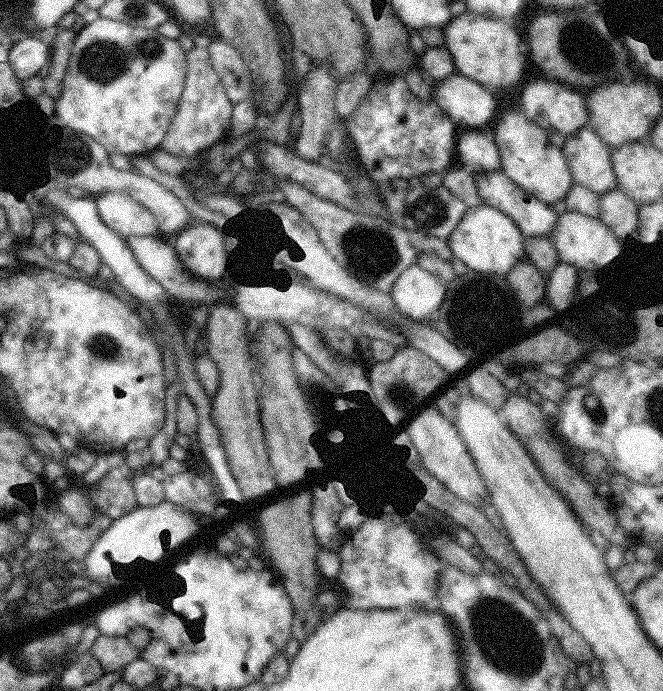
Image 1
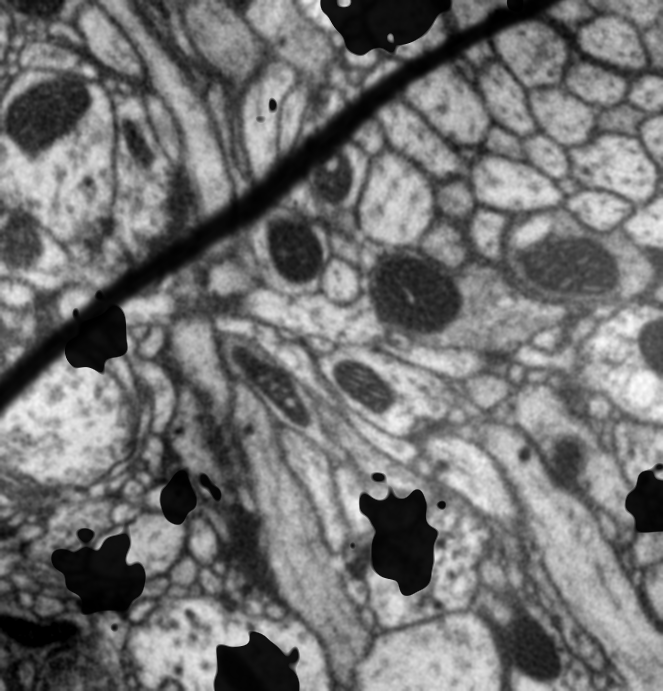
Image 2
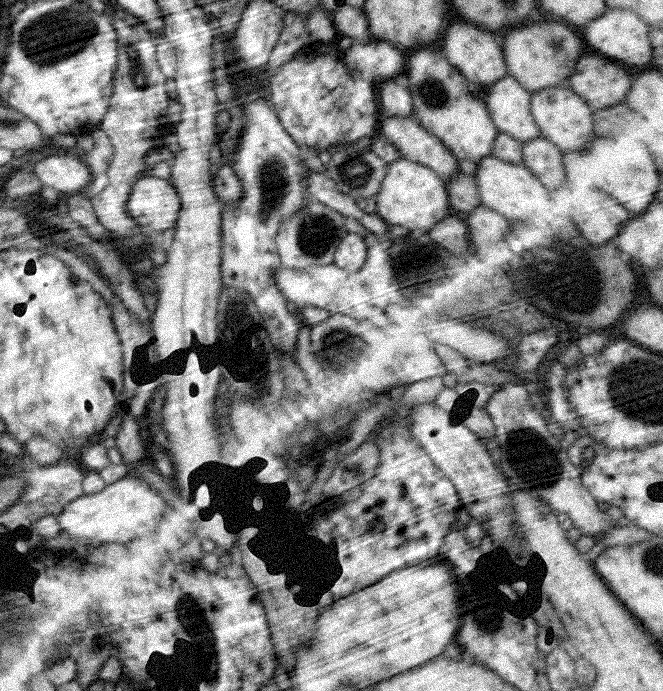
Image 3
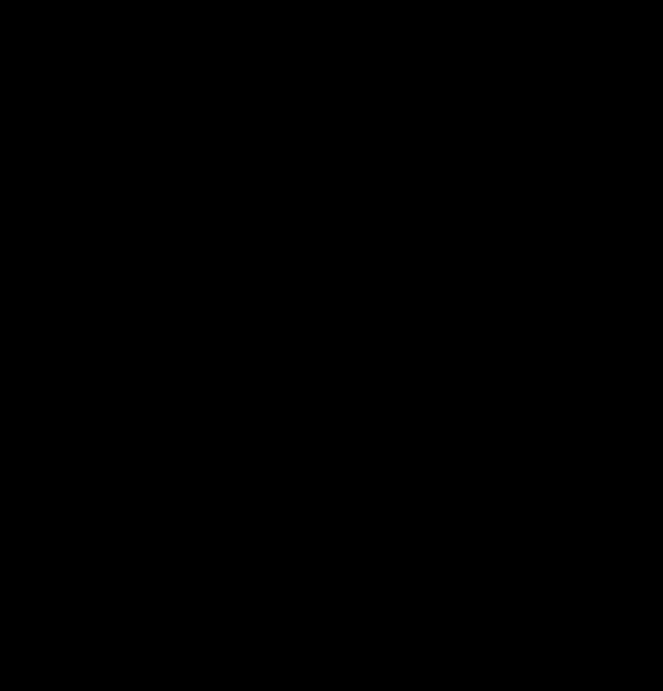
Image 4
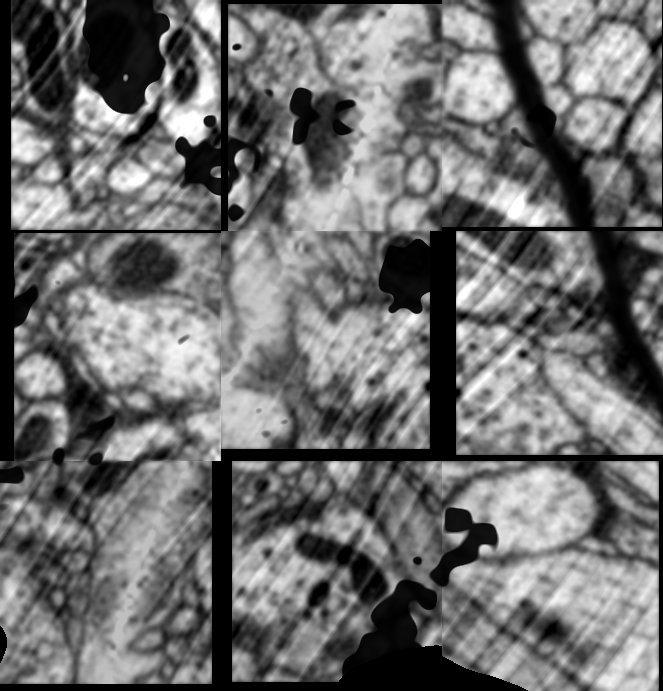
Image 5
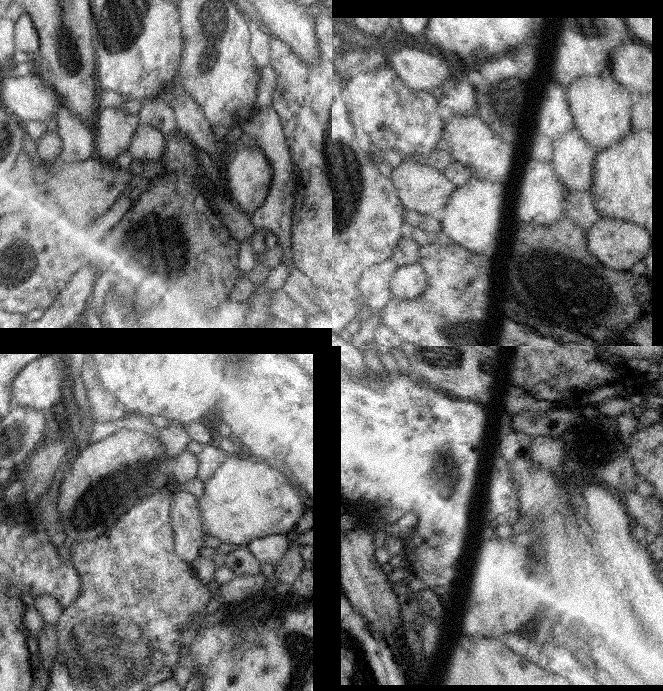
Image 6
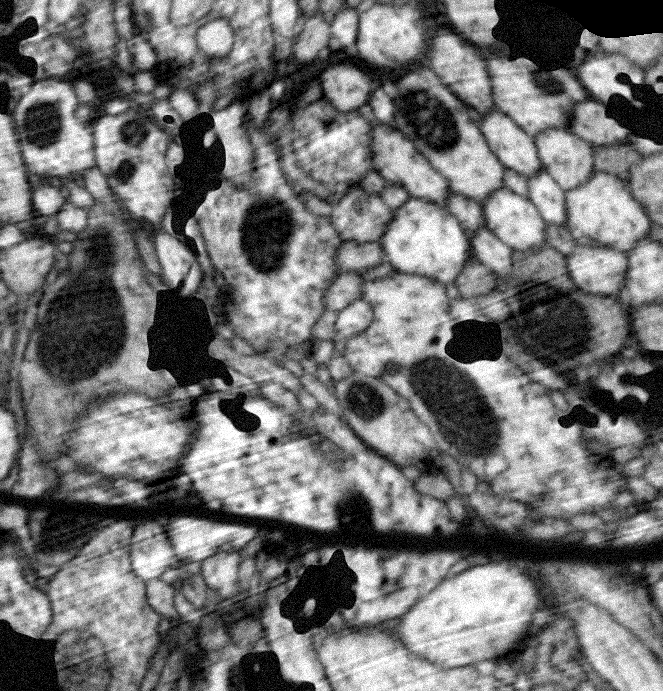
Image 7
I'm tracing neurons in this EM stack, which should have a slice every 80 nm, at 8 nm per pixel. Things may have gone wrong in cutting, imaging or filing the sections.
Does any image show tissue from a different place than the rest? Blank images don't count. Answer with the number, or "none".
none

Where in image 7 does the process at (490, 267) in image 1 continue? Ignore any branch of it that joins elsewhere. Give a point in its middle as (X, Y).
(426, 239)

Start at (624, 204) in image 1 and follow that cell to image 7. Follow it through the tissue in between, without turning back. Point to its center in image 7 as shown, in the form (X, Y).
(545, 193)

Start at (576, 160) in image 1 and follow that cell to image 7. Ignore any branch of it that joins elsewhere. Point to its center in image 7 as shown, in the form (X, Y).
(515, 149)

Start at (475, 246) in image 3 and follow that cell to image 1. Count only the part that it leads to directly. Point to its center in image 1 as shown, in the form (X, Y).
(562, 282)

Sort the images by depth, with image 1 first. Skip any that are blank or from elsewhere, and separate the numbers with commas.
1, 2, 3, 5, 6, 7

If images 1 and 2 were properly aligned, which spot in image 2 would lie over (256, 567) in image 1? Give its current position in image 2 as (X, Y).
(272, 613)

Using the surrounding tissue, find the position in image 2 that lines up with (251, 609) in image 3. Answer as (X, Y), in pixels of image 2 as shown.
(307, 651)

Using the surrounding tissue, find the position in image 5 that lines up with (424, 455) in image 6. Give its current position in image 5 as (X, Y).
(390, 352)

